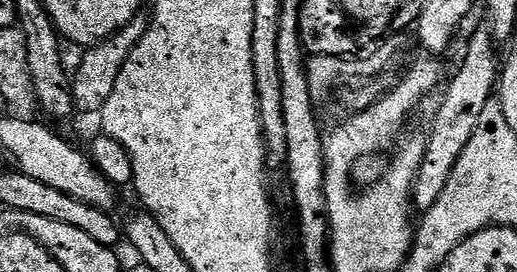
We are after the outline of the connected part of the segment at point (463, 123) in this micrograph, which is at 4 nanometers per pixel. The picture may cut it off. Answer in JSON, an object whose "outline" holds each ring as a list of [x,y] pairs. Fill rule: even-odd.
{"outline":[[[488,30],[475,33],[465,48],[465,57],[462,58],[457,73],[450,80],[448,77],[447,83],[444,85],[445,97],[442,98],[441,105],[438,106],[437,113],[433,116],[429,137],[424,137],[425,157],[421,159],[421,165],[413,183],[411,203],[418,213],[424,214],[427,210],[431,210],[431,206],[435,206],[435,202],[439,202],[439,194],[443,194],[443,186],[447,186],[447,178],[451,178],[451,170],[455,170],[455,162],[459,162],[459,154],[463,154],[467,142],[471,142],[471,134],[475,134],[475,125],[479,123],[479,118],[487,107],[487,102],[494,99],[495,93],[498,91],[499,60],[497,64],[497,51],[499,51],[499,45]]]}

